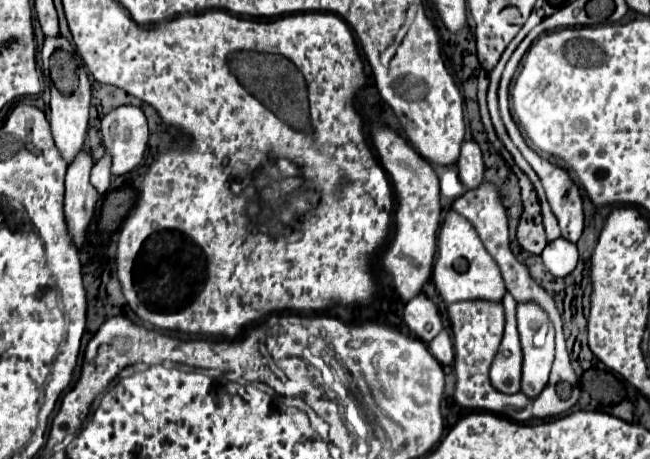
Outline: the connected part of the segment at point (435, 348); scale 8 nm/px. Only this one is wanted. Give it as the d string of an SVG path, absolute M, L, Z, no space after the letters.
M445 329L429 343L429 351L443 365L449 365L453 361L453 343L451 343L451 337Z

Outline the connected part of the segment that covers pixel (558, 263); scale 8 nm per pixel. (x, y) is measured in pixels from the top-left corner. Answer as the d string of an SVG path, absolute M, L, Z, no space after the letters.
M559 237L551 243L547 243L547 247L541 253L545 267L555 275L555 277L565 277L569 275L577 261L579 261L579 253L577 253L577 245Z

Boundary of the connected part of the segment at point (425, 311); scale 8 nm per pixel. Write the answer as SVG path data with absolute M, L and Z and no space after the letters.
M419 293L415 295L407 305L405 305L405 313L403 313L403 319L407 323L407 327L411 329L411 333L429 343L431 337L435 337L441 329L443 329L443 323L441 323L441 315L437 311L437 307L427 299L427 295Z

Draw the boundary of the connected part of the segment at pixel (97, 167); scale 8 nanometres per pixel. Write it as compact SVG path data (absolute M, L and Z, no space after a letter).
M105 153L91 169L91 183L99 191L99 195L105 195L109 189L109 179L111 179L111 155Z

